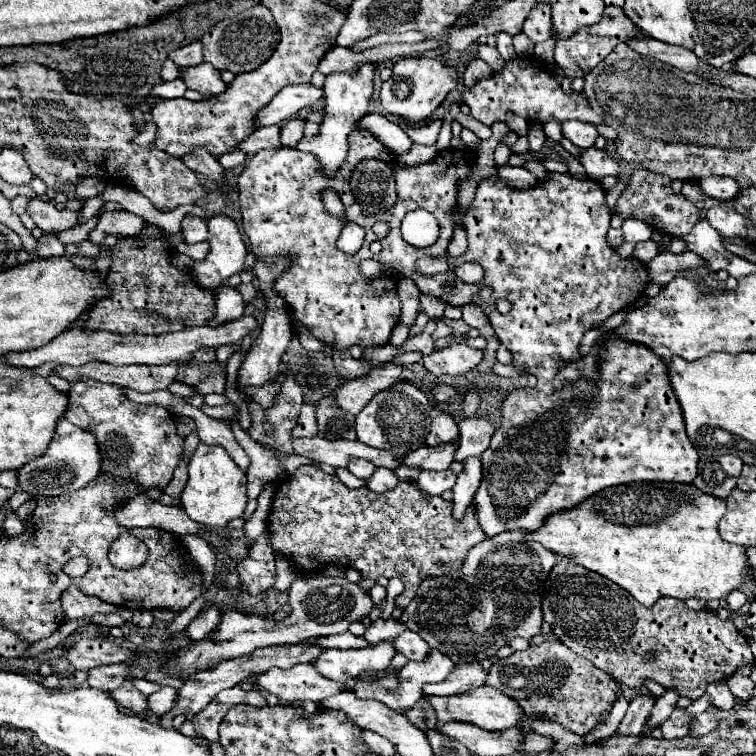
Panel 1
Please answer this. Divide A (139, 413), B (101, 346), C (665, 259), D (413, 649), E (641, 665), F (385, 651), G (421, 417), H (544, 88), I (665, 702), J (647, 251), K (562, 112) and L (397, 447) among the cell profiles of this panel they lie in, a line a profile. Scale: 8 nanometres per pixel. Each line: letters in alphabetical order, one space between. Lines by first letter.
A
B
C
D
E
F
G L
H K
I
J

